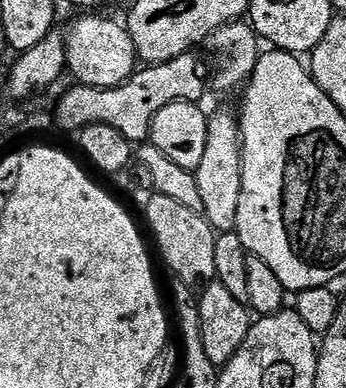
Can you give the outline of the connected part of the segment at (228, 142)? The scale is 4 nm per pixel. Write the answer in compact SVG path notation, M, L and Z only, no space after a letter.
M221 109L209 117L207 147L203 163L195 170L199 196L203 198L203 216L217 233L232 233L237 228L239 195L241 194L241 127L236 112Z

